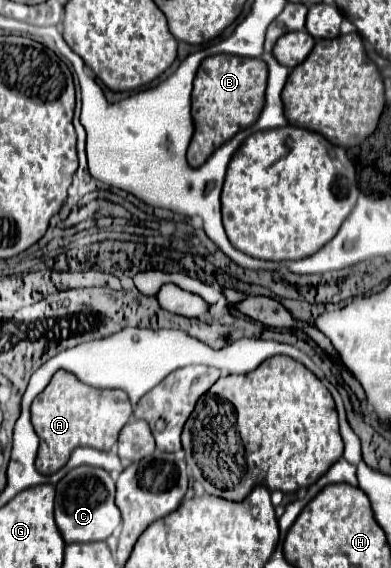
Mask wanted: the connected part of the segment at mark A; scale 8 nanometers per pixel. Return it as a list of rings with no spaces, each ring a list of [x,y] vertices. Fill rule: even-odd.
[[[58,370],[50,384],[32,402],[32,424],[40,438],[36,468],[42,474],[58,472],[78,446],[112,450],[122,426],[132,416],[132,404],[122,390],[98,390],[80,382],[74,374]]]

